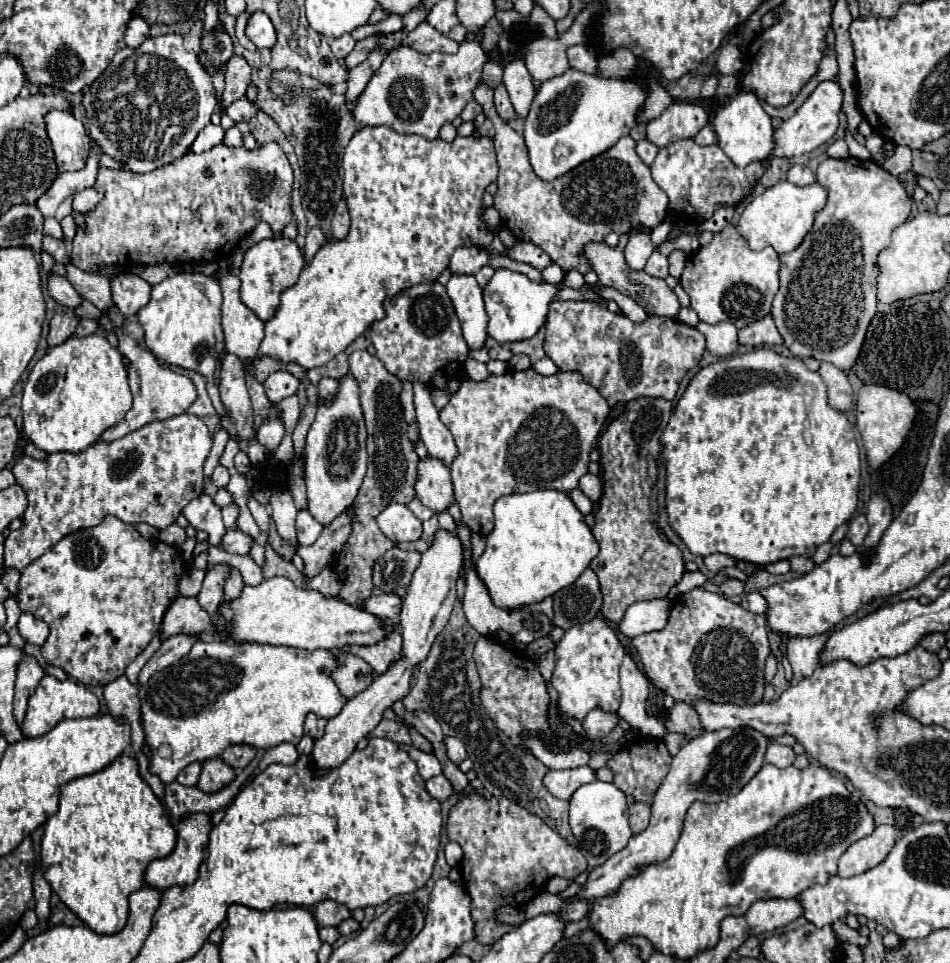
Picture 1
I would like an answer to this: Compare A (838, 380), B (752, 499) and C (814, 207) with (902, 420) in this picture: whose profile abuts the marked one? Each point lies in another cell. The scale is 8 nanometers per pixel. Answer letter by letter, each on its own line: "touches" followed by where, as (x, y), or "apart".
A: touches (855, 401)
B: touches (854, 428)
C: apart

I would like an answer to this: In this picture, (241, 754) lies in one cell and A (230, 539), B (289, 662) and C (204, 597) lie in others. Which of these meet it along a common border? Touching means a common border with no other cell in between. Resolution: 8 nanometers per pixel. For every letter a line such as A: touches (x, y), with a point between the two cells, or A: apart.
A: apart
B: touches (238, 744)
C: apart

